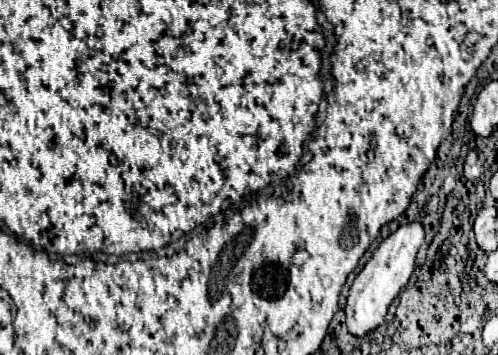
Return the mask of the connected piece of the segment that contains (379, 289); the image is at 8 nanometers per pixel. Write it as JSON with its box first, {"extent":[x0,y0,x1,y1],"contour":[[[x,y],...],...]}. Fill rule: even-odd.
{"extent":[345,222,425,338],"contour":[[[411,222],[407,226],[399,226],[389,238],[385,238],[379,244],[373,258],[355,276],[355,282],[349,288],[349,296],[347,296],[347,304],[345,304],[349,334],[361,338],[385,322],[391,302],[397,298],[401,288],[409,282],[411,272],[415,270],[415,254],[419,250],[423,238],[425,238],[423,226],[419,222]]]}

